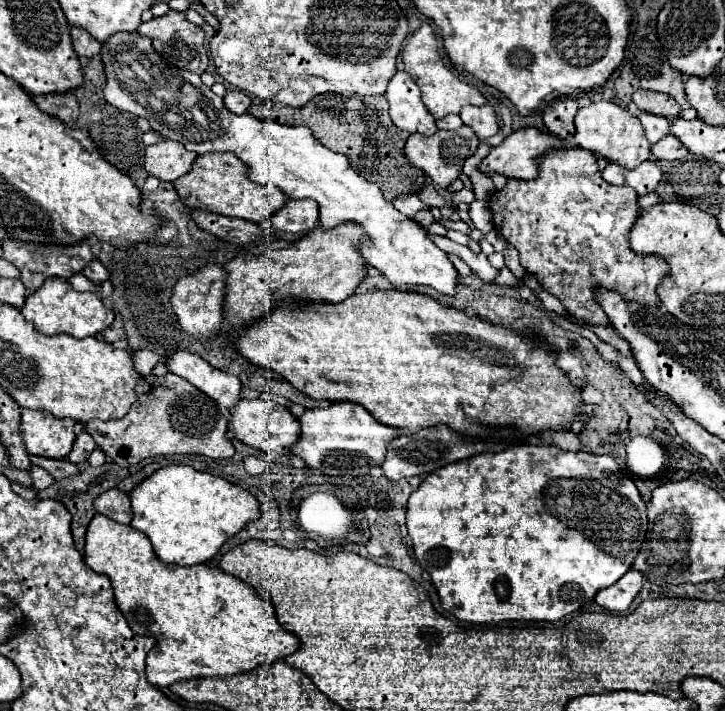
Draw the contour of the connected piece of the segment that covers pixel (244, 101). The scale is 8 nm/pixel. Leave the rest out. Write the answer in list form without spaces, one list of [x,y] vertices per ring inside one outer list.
[[[229,90],[225,94],[223,102],[225,102],[227,110],[233,112],[233,114],[245,114],[247,108],[251,106],[251,98],[245,92],[241,92],[241,90]]]

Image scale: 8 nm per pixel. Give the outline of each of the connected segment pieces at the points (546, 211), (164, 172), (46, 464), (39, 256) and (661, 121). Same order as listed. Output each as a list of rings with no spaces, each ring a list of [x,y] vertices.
[[[565,146],[565,148],[553,148],[553,150],[549,150],[547,154],[543,154],[543,156],[539,158],[539,168],[537,168],[537,170],[539,170],[537,178],[533,178],[533,180],[509,180],[507,188],[501,190],[501,192],[495,192],[495,194],[491,196],[491,200],[489,200],[489,206],[491,206],[491,212],[493,212],[493,224],[495,224],[495,228],[501,232],[501,236],[503,236],[509,244],[513,244],[513,246],[517,248],[521,266],[523,266],[529,274],[537,276],[537,282],[539,282],[549,294],[557,296],[557,298],[563,302],[563,306],[565,306],[573,316],[583,318],[583,320],[587,320],[587,322],[591,322],[591,324],[611,326],[609,320],[607,320],[607,316],[605,316],[605,312],[601,312],[601,306],[595,302],[595,286],[603,286],[603,288],[607,288],[607,290],[619,292],[623,298],[635,300],[635,302],[639,302],[641,306],[657,306],[657,292],[655,292],[655,290],[657,290],[661,278],[667,276],[669,266],[667,266],[665,262],[661,262],[661,258],[657,258],[657,256],[637,256],[637,254],[633,254],[633,250],[629,248],[629,232],[631,232],[631,228],[633,228],[633,222],[635,222],[637,216],[639,216],[637,192],[635,192],[633,188],[629,188],[629,186],[613,186],[613,184],[607,184],[607,182],[601,178],[601,170],[597,168],[597,156],[595,156],[593,152],[583,150],[583,148],[577,148],[577,146],[575,146],[575,148],[567,148],[567,146]]]
[[[165,140],[145,148],[145,170],[159,180],[173,182],[191,170],[195,158],[197,154],[185,150],[183,144]]]
[[[31,456],[31,462],[35,466],[41,466],[45,468],[55,480],[61,480],[61,478],[67,478],[67,476],[73,476],[77,474],[81,468],[71,464],[69,460],[47,460],[47,458],[39,458],[39,456]]]
[[[3,240],[1,244],[3,244],[3,258],[21,270],[21,282],[25,284],[25,288],[29,292],[39,290],[43,286],[43,282],[51,276],[67,280],[73,274],[83,272],[83,268],[91,260],[95,260],[87,242],[75,244],[75,246],[39,246],[39,244],[25,244],[25,242],[17,242],[17,240]]]
[[[639,112],[637,116],[647,132],[647,140],[651,144],[659,142],[663,136],[667,136],[671,130],[669,130],[669,120],[663,118],[663,116],[655,116],[655,114],[647,114],[647,112]]]

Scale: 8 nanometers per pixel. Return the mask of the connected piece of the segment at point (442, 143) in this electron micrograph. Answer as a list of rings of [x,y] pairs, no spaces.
[[[461,126],[457,130],[437,130],[433,136],[411,134],[405,144],[405,154],[417,168],[421,168],[425,174],[429,174],[431,180],[437,182],[437,186],[445,188],[453,180],[457,180],[457,174],[459,174],[465,158],[475,154],[477,144],[479,144],[477,134],[473,134],[473,130],[469,130],[469,126]]]

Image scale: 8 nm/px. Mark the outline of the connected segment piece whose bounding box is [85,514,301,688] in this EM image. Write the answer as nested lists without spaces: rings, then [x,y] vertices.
[[[95,514],[87,528],[85,542],[85,562],[93,568],[93,572],[105,574],[111,578],[111,588],[115,592],[115,604],[123,612],[135,634],[153,636],[157,646],[147,654],[147,680],[153,686],[165,688],[179,680],[205,678],[205,676],[233,676],[251,672],[261,664],[273,664],[291,656],[299,648],[299,638],[295,634],[283,630],[277,622],[277,616],[249,584],[243,580],[229,576],[221,568],[213,568],[207,564],[199,566],[175,566],[165,564],[155,558],[151,542],[145,534],[137,532],[131,526],[119,524],[107,516]]]

